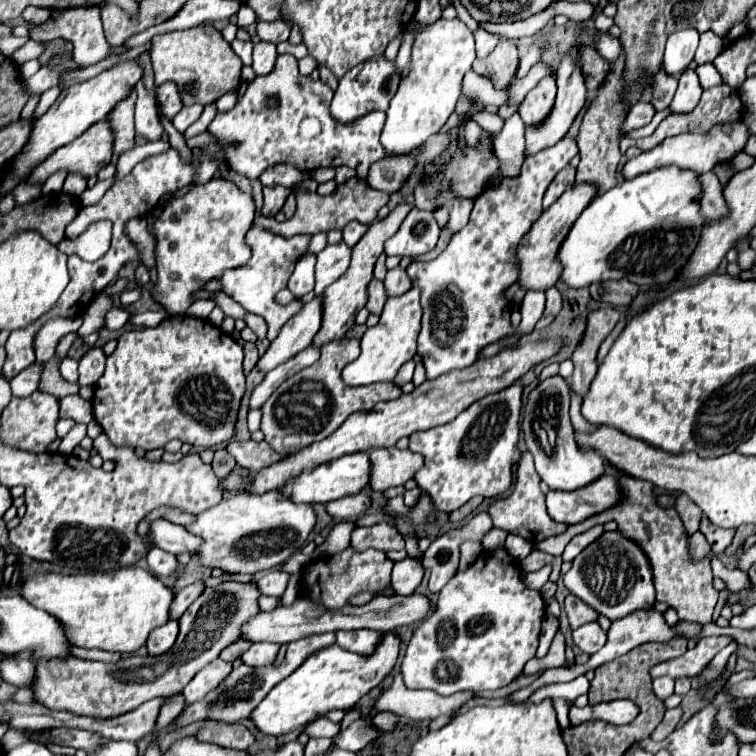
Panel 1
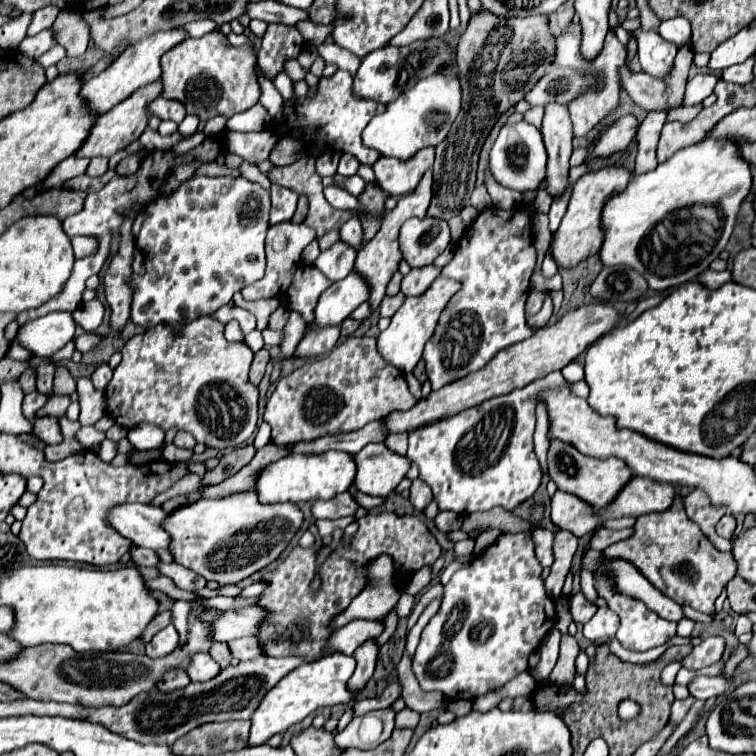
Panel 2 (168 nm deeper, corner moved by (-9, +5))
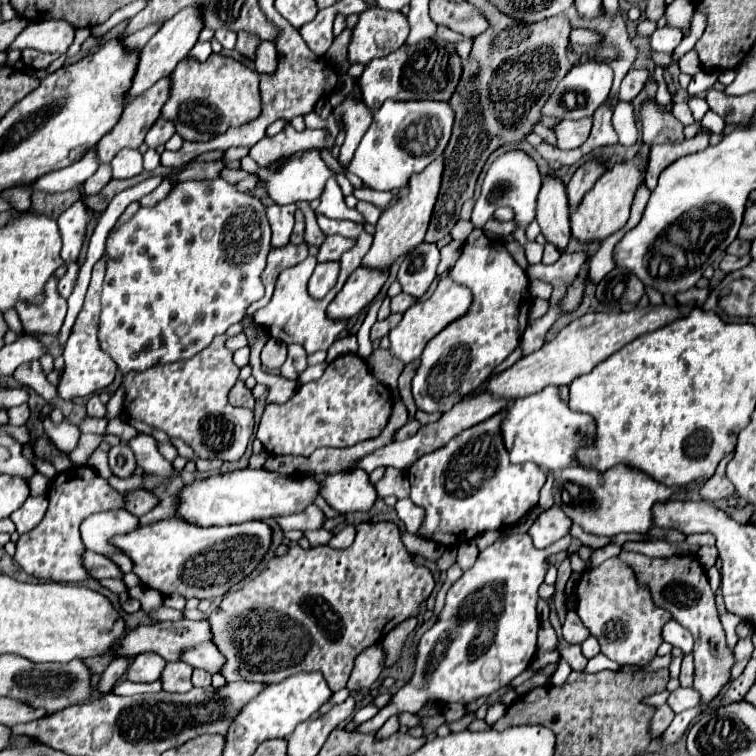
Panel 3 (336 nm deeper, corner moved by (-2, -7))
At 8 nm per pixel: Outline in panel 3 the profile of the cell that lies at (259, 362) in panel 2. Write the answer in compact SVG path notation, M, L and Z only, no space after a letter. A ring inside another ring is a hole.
M242 380L236 382L236 386L230 390L230 396L228 396L230 404L234 406L242 406L242 408L254 408L254 398L252 398L252 392L244 386Z

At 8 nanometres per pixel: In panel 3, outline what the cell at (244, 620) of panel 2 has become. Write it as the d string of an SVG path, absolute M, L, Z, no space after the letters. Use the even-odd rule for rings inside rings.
M176 620L176 622L154 622L154 624L144 624L144 626L138 626L134 630L128 630L124 634L124 638L118 642L118 646L114 648L114 656L124 656L128 660L134 660L138 654L144 654L144 652L154 652L154 654L160 654L166 662L172 662L172 660L178 660L178 654L184 650L184 648L190 648L194 644L200 644L200 642L208 642L210 640L210 626L206 620L200 620L200 622L192 622L192 620Z

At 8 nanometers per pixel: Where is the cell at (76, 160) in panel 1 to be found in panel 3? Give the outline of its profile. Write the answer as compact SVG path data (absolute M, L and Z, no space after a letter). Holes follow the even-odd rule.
M170 78L158 80L142 96L136 96L126 104L118 124L98 142L100 162L110 162L122 148L138 148L144 142L146 132L160 118L162 104L170 98Z

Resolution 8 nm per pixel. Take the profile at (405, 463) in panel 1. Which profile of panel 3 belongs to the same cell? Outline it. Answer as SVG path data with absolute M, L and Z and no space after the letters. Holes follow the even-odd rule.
M348 470L330 474L320 488L320 496L340 514L356 510L366 512L376 500L376 488L370 484L366 472Z

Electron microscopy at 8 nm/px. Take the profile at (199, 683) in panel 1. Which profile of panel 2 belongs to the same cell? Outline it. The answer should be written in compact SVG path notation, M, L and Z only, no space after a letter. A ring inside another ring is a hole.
M195 654L187 670L191 682L207 682L221 672L221 666L209 654Z

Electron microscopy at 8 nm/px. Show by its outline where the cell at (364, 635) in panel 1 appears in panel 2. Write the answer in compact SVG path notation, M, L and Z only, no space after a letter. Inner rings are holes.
M369 638L369 640L365 640L365 644L357 646L357 652L353 654L357 660L357 668L349 680L349 690L363 690L367 680L373 676L373 670L377 664L377 654L379 654L379 644L375 638Z

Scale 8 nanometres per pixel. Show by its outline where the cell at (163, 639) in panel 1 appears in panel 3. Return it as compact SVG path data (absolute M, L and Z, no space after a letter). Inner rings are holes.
M146 652L146 654L136 656L130 662L126 678L130 682L156 682L160 678L164 666L166 666L166 660L162 660L162 656L158 656L154 652Z

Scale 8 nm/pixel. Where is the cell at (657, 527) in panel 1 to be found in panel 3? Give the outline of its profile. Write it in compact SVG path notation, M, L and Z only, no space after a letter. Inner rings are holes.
M622 552L620 560L630 564L640 584L648 586L658 606L666 608L672 618L688 628L696 640L694 644L694 690L700 692L702 704L712 702L720 690L730 682L730 670L736 664L734 650L726 646L726 634L718 618L714 604L714 592L710 590L706 572L702 570L696 556L672 556L672 558L648 558L636 552Z

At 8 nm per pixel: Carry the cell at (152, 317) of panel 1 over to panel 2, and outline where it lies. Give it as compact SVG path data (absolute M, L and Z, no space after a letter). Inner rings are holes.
M84 333L75 339L76 350L84 353L93 350L102 342L103 338L94 333Z

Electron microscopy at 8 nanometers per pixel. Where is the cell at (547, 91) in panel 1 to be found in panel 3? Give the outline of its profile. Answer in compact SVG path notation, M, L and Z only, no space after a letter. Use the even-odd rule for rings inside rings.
M548 176L542 180L542 190L538 194L538 214L536 220L542 228L546 242L552 242L560 252L566 250L570 242L570 220L568 220L568 198L566 188L558 176Z

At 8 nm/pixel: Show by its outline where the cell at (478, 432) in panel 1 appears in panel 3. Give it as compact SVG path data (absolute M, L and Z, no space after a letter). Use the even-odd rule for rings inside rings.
M506 412L472 426L444 448L424 454L408 468L410 500L424 508L424 520L416 536L444 546L458 546L488 530L510 528L538 504L546 474L534 464L512 464L502 444L500 422Z

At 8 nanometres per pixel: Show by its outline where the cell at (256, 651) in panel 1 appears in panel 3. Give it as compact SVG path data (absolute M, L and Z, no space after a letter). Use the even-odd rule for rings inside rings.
M212 642L196 644L194 648L182 650L180 660L186 662L186 664L190 664L192 668L208 670L210 674L216 674L218 668L224 664L224 656L218 652L218 648Z

